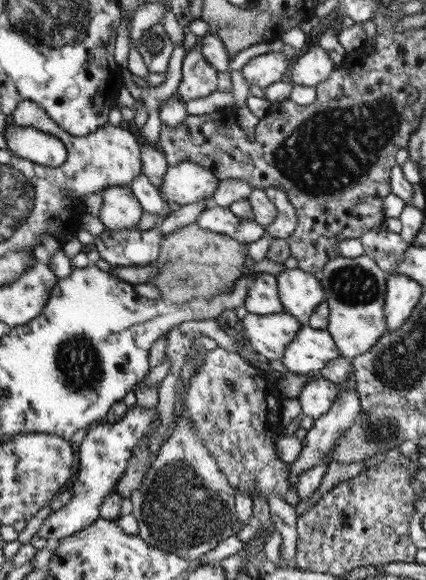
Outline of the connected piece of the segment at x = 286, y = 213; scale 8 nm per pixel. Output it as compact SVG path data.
M266 187L264 191L277 211L276 219L270 222L270 226L266 226L265 230L277 239L290 237L298 225L294 204L288 199L286 193L277 187Z

